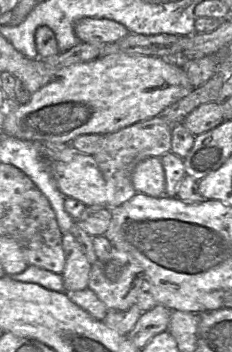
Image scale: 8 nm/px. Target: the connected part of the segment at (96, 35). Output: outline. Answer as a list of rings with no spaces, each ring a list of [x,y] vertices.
[[[92,17],[76,21],[74,31],[80,41],[91,44],[109,44],[129,34],[128,29],[116,21]]]

